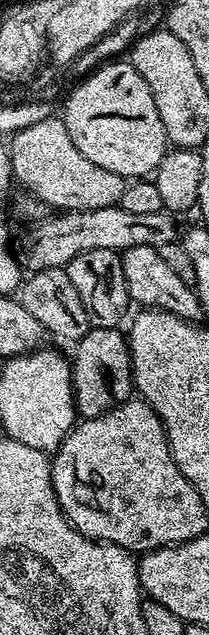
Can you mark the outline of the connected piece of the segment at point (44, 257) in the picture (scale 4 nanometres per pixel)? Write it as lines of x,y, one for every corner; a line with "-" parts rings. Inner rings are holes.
119,204
93,210
56,212
27,227
28,231
20,242
19,253
22,255
23,265
29,271
64,268
80,253
90,252
91,249
112,249
123,252
134,246
159,248
162,244
175,242
178,230
176,234
176,226
172,221
174,221
173,215
164,210
145,212
143,216
138,216
134,212
126,212

